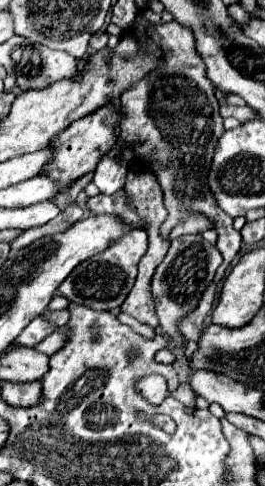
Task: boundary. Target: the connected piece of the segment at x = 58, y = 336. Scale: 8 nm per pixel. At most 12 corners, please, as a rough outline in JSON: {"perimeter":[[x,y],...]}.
{"perimeter":[[66,329],[54,331],[34,349],[52,355],[64,345]]}

